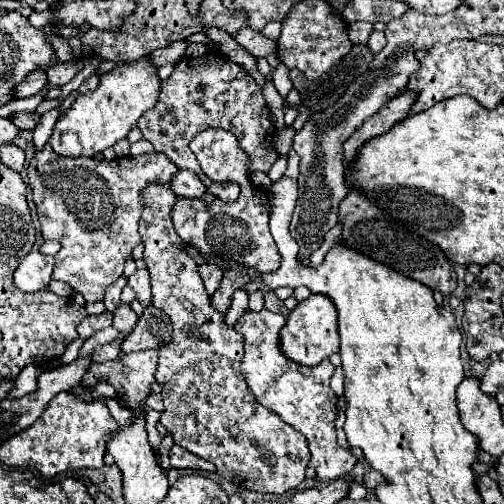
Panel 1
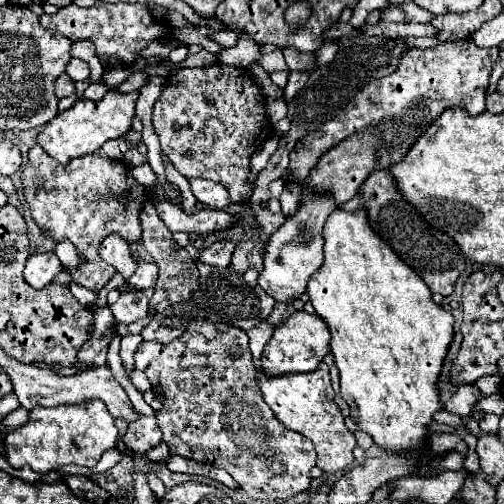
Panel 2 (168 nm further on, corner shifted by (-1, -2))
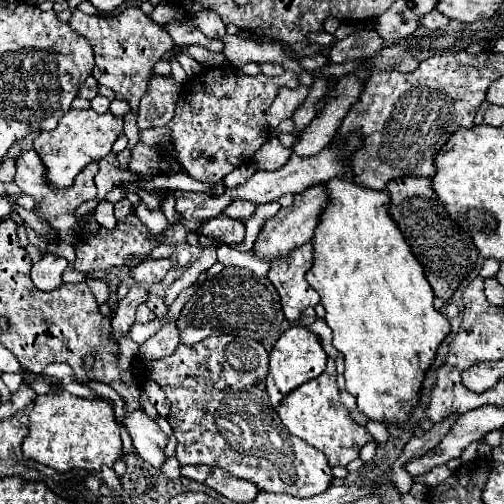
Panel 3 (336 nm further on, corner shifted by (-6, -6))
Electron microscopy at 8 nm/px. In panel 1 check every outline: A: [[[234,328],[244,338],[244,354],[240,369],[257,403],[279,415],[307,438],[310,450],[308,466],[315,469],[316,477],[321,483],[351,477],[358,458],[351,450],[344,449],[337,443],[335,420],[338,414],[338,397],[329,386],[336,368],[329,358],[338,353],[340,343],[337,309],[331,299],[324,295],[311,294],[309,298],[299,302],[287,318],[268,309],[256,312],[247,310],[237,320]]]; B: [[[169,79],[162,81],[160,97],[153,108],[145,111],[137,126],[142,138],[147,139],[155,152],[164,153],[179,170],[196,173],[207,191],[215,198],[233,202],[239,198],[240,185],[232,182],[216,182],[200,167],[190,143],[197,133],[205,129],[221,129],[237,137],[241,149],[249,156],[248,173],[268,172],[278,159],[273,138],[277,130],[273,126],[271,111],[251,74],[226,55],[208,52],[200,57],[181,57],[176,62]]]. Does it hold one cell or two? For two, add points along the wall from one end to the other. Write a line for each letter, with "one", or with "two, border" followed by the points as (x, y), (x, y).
A: two, border (286, 318), (278, 333), (278, 347), (290, 360), (314, 366), (323, 358), (328, 358)
B: one

